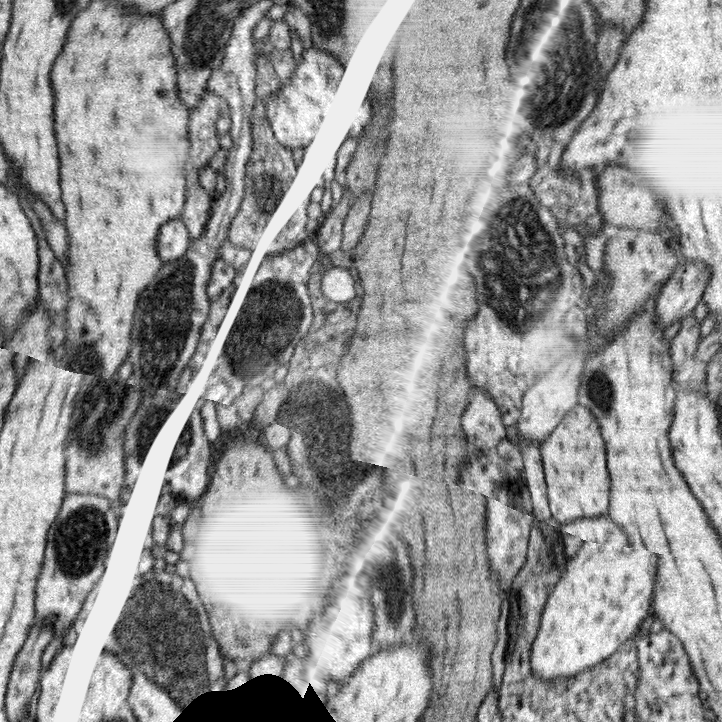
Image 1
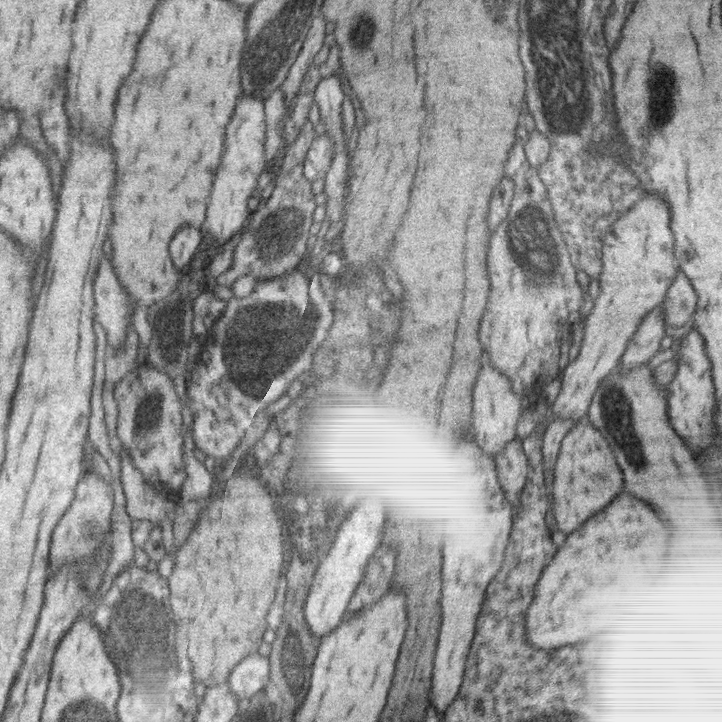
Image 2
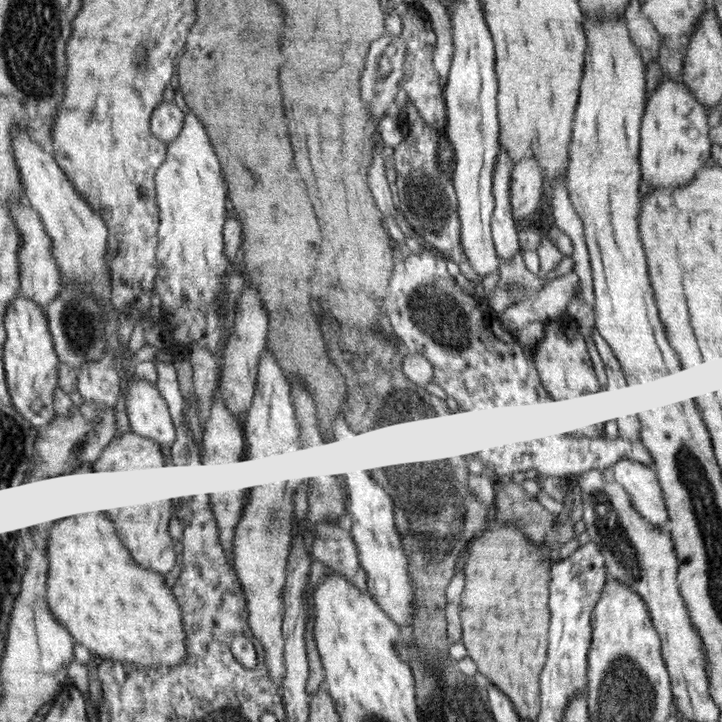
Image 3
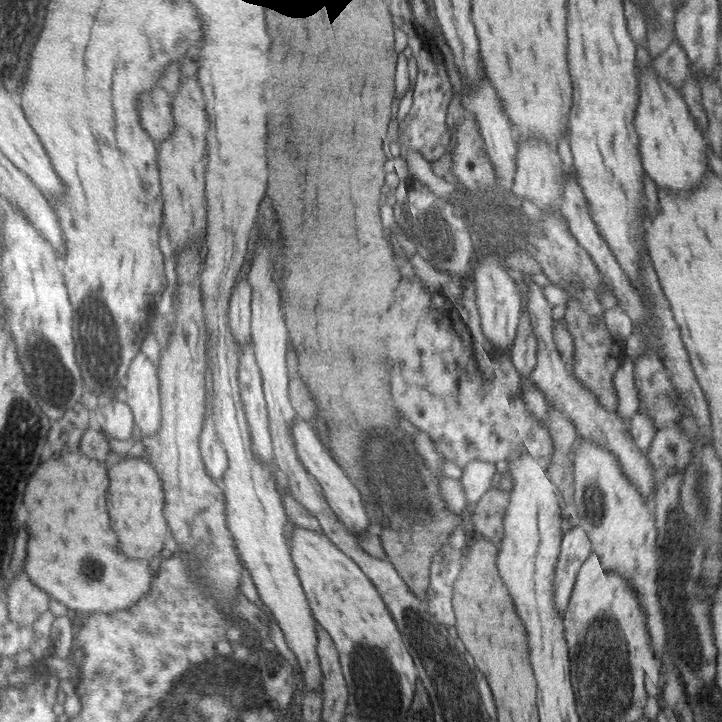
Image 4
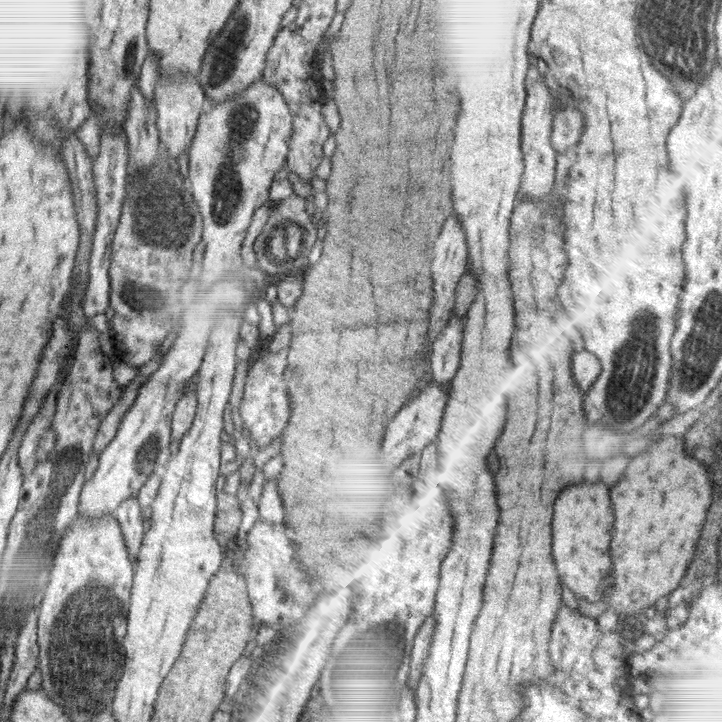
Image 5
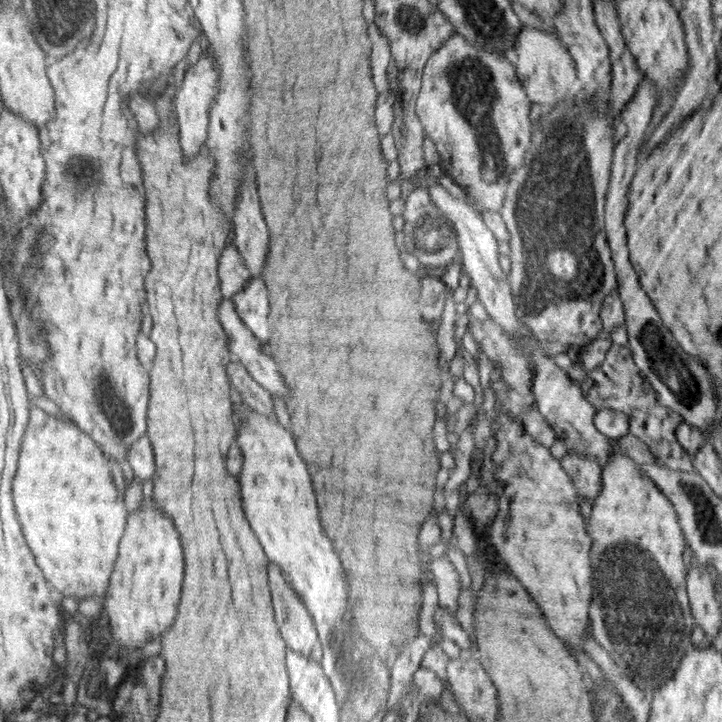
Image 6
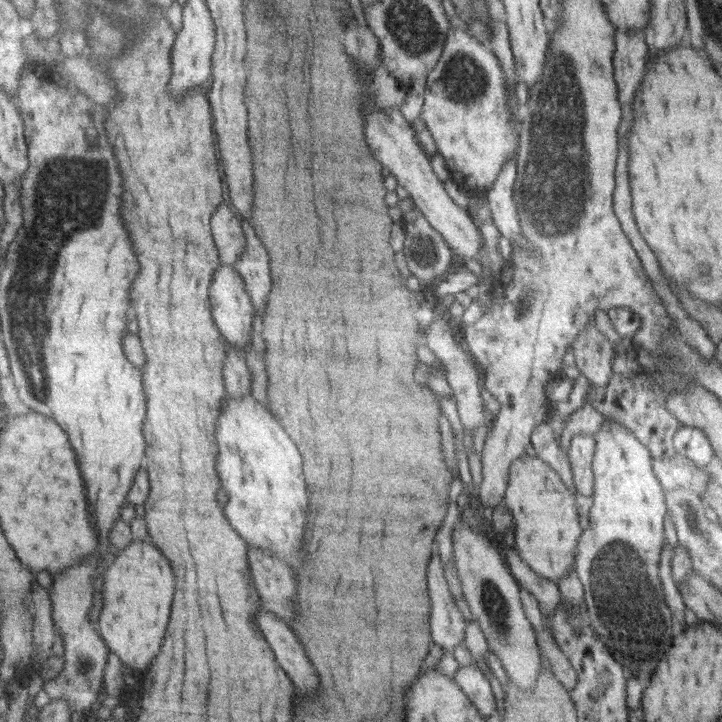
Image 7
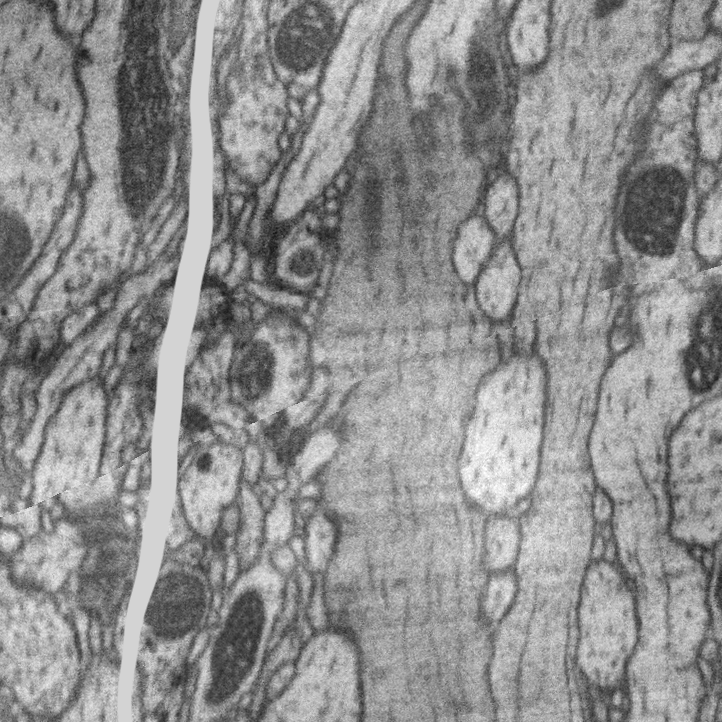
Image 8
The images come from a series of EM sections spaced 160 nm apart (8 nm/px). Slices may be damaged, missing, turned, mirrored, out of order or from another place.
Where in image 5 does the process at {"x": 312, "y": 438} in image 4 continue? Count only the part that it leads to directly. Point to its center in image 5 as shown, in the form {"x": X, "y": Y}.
{"x": 417, "y": 423}

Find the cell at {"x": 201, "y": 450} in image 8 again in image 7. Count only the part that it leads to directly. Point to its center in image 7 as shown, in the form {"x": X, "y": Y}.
{"x": 546, "y": 529}

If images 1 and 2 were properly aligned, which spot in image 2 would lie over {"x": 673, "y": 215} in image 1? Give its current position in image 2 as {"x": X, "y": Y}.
{"x": 670, "y": 222}

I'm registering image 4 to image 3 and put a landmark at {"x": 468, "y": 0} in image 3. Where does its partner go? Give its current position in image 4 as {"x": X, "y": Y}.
{"x": 469, "y": 40}

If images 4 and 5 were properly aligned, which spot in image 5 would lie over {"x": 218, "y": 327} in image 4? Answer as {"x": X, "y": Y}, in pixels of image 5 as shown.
{"x": 486, "y": 338}

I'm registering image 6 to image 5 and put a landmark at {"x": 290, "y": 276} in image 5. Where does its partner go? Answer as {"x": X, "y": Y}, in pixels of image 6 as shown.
{"x": 426, "y": 262}

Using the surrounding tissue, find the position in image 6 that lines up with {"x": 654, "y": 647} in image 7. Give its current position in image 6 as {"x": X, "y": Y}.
{"x": 667, "y": 636}

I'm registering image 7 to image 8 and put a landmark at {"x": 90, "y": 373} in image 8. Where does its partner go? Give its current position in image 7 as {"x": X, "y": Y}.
{"x": 600, "y": 370}

